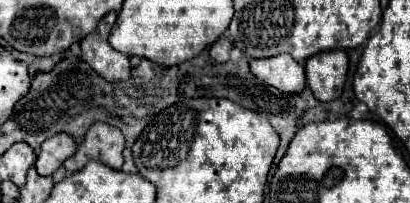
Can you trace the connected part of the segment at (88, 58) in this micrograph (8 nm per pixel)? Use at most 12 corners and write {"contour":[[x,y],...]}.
{"contour":[[112,25],[82,39],[82,59],[106,81],[128,81],[130,59],[108,45]]}

